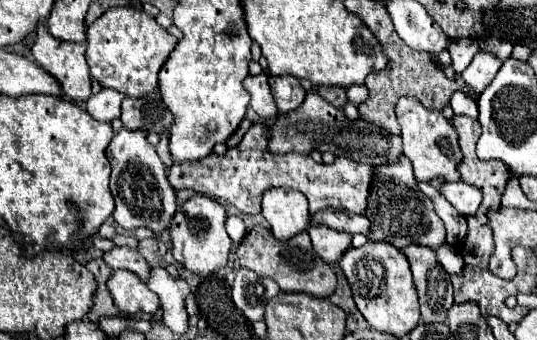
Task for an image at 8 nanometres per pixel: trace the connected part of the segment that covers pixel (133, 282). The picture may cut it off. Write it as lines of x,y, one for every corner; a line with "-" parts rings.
117,270
111,274
107,288
113,296
115,306
125,314
149,312
155,314
159,310
159,298
153,294
147,284
129,270

